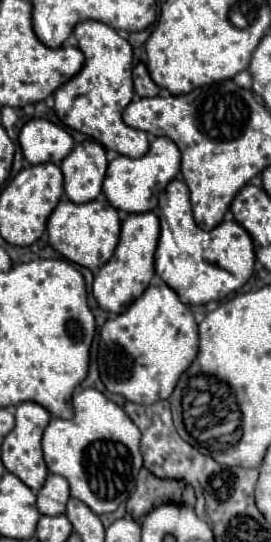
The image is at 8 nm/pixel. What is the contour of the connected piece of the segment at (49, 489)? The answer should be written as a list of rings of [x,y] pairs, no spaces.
[[[47,475],[45,485],[37,491],[37,509],[43,515],[61,515],[69,501],[69,483],[61,475]]]

